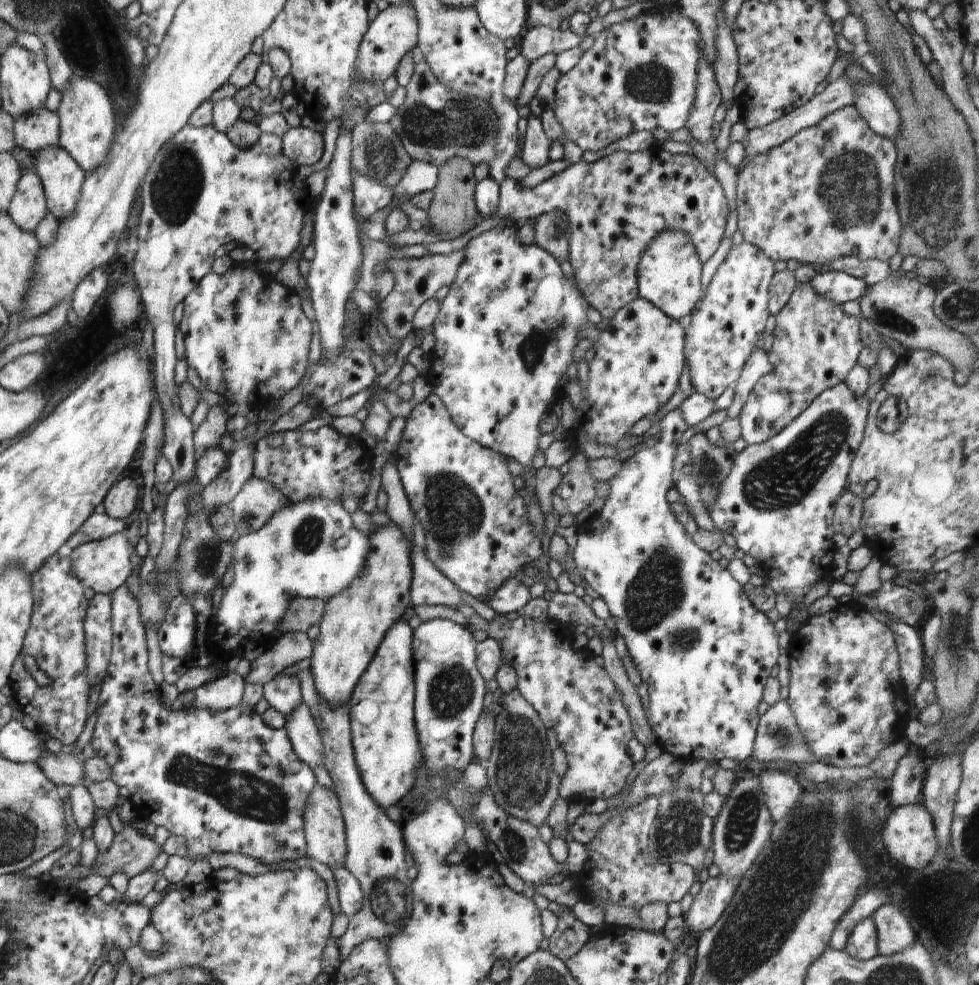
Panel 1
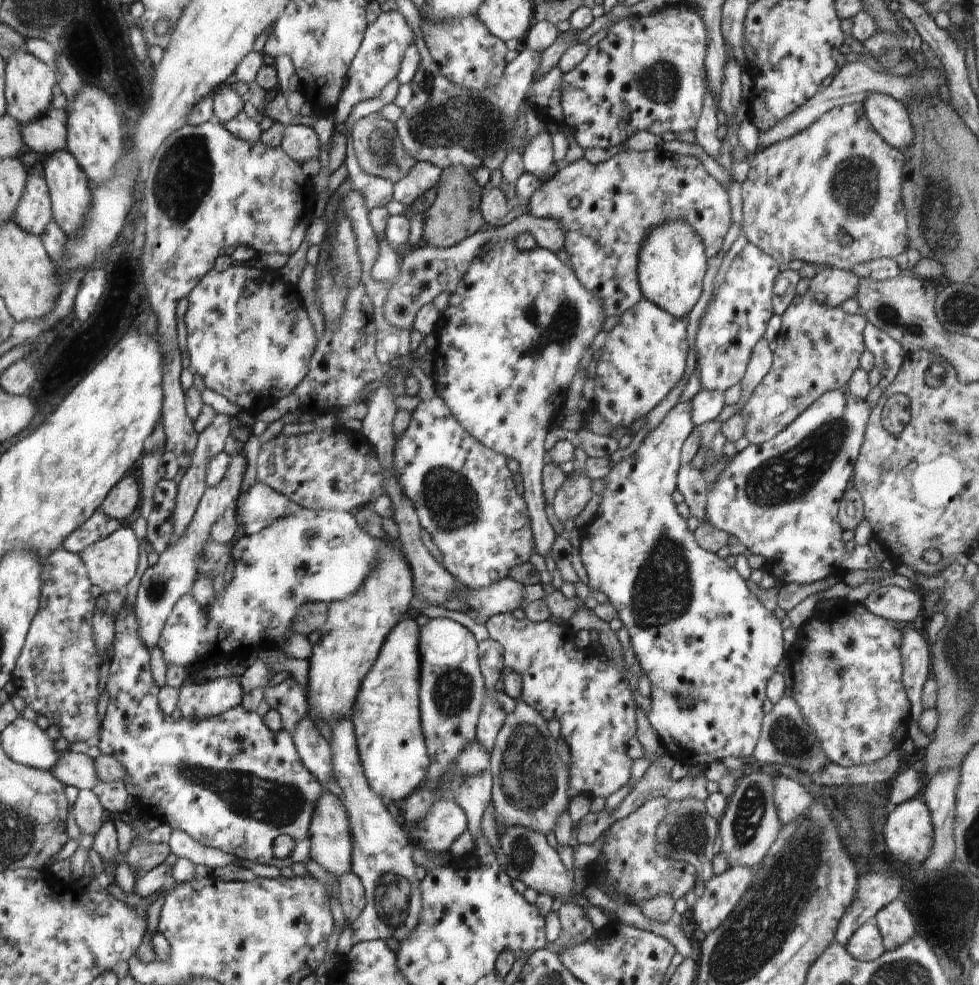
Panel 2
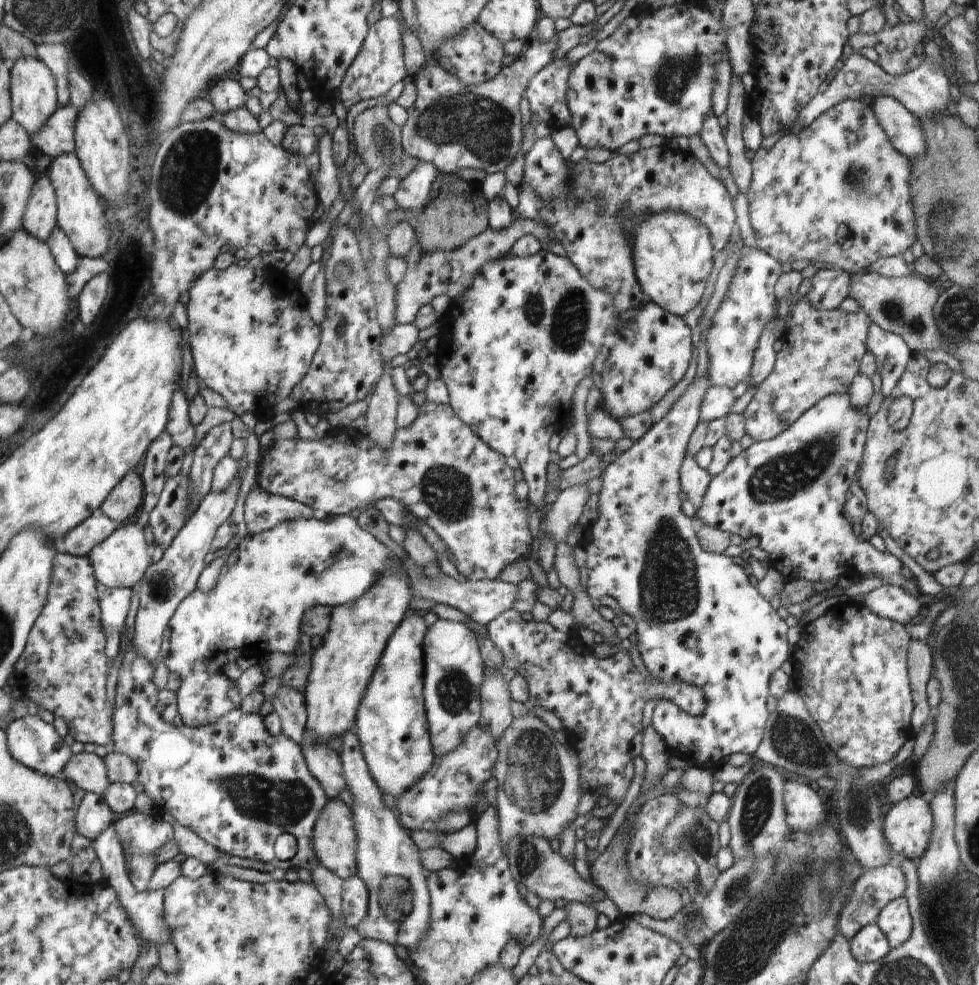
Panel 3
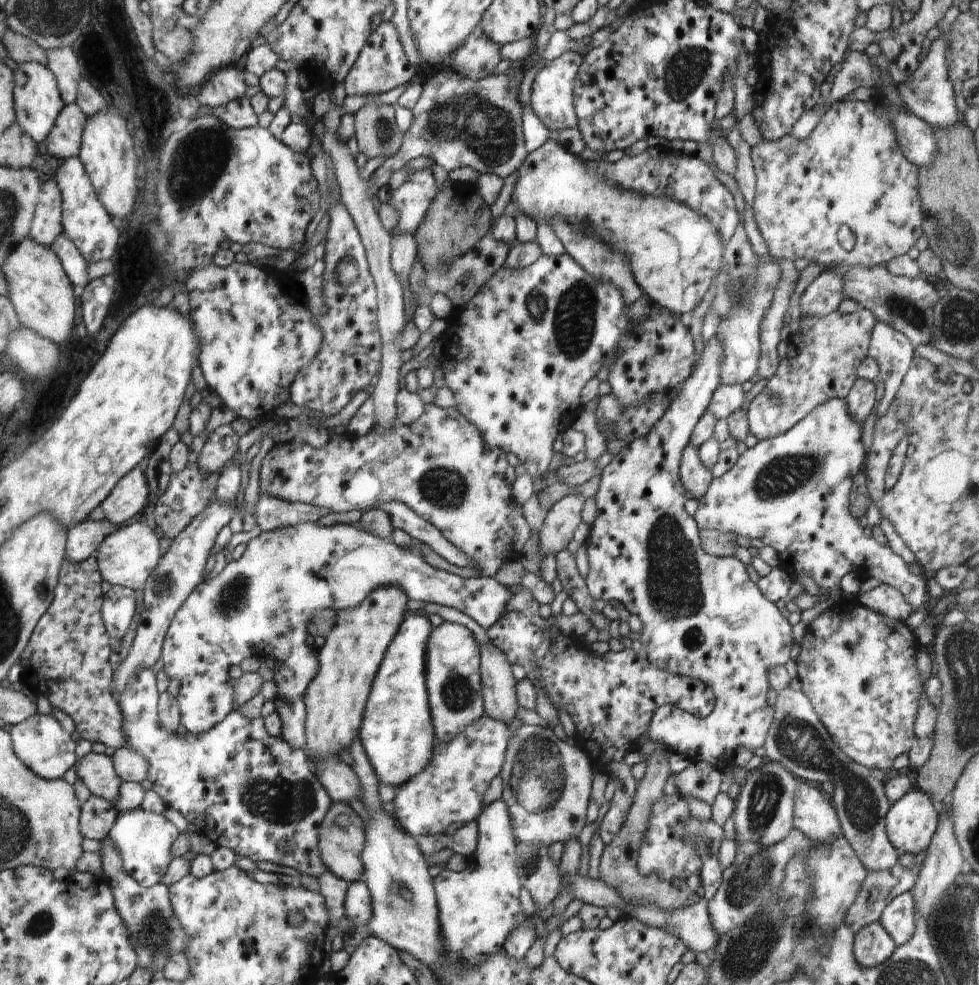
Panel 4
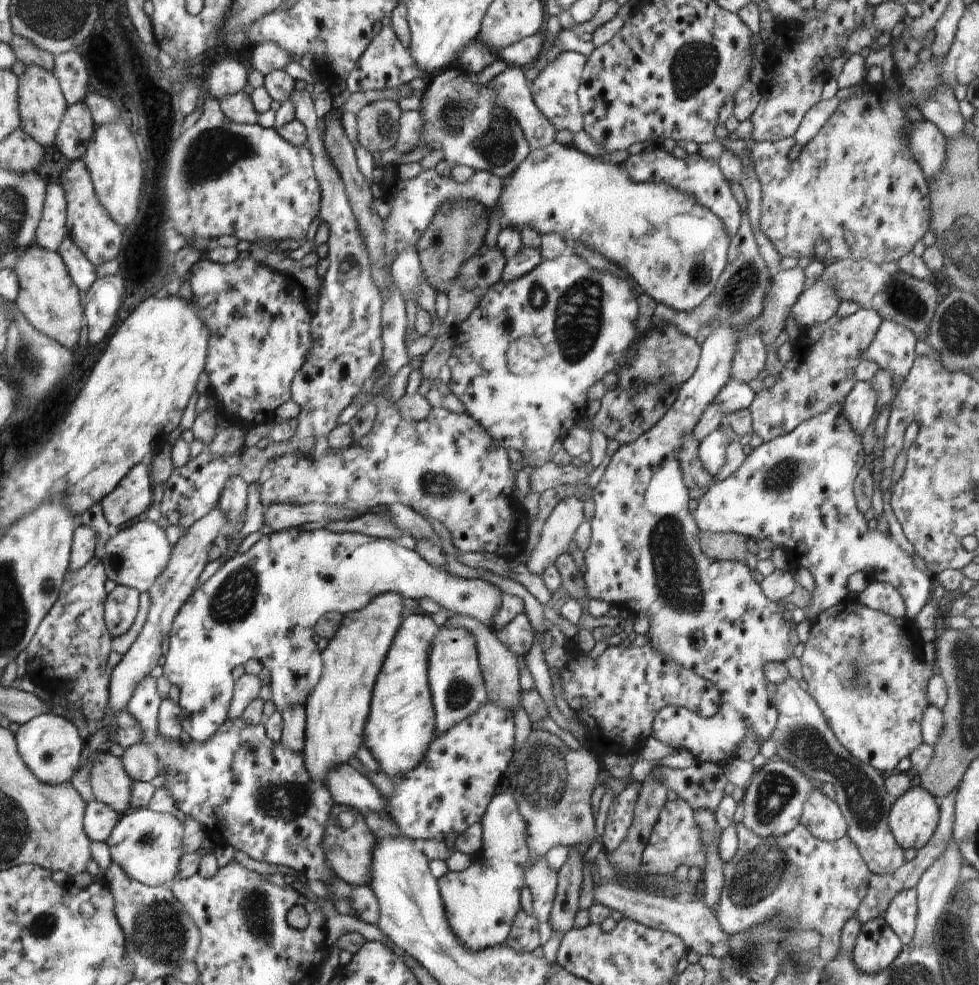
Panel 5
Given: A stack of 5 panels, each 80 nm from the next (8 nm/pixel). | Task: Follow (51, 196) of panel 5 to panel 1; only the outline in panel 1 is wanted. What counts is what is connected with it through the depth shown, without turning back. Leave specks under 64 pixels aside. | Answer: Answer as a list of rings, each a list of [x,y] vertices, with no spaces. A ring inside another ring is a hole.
[[[26,173],[7,210],[12,221],[24,231],[35,233],[48,212],[47,193],[38,173]]]

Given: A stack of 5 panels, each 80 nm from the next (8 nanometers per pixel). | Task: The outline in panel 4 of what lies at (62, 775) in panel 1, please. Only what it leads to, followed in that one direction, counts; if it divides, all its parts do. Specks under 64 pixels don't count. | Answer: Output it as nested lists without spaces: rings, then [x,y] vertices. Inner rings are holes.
[[[86,754],[84,758],[80,758],[80,764],[76,764],[76,774],[78,776],[75,778],[80,778],[82,782],[86,785],[86,788],[90,790],[93,796],[98,796],[98,798],[104,798],[108,800],[110,804],[112,802],[118,802],[120,798],[120,788],[122,788],[122,778],[116,774],[114,760],[106,754]]]

